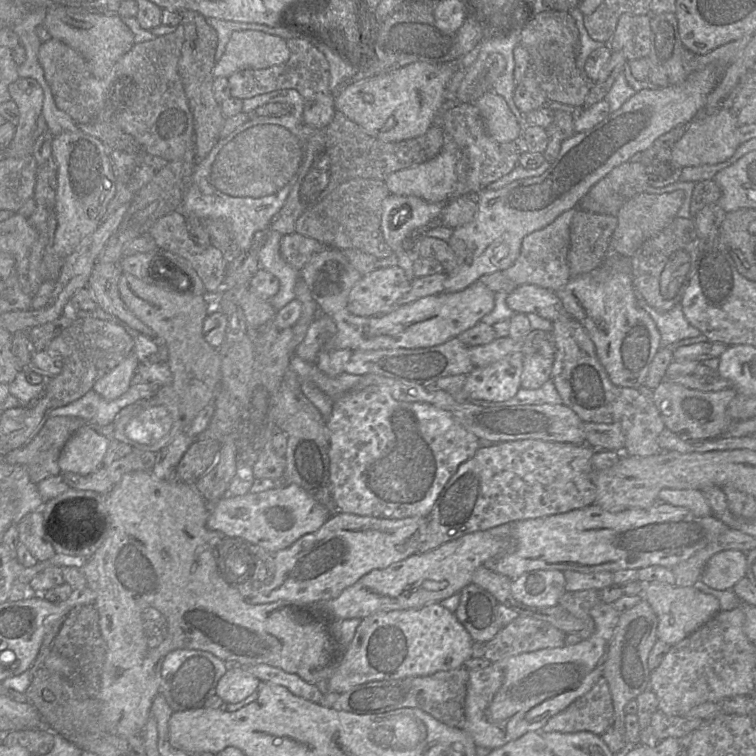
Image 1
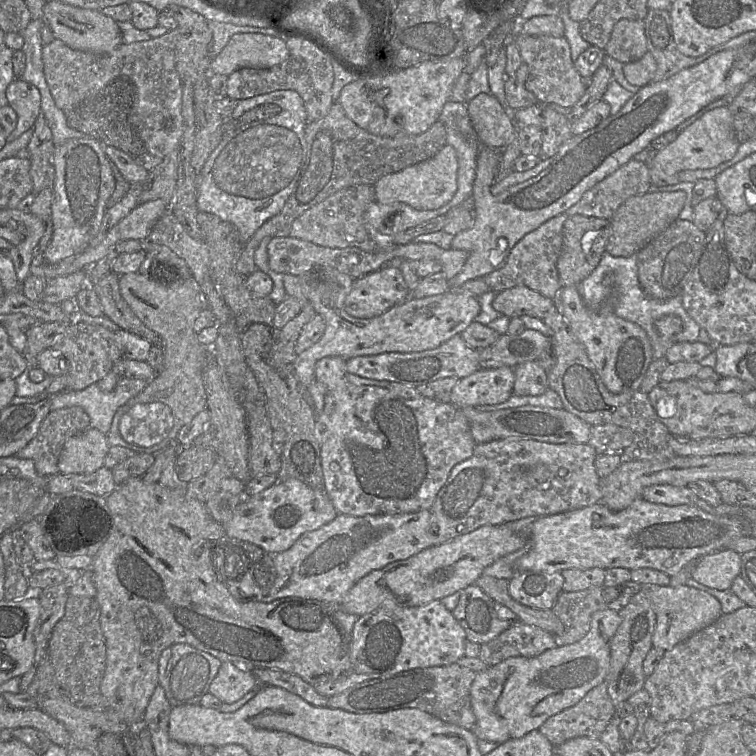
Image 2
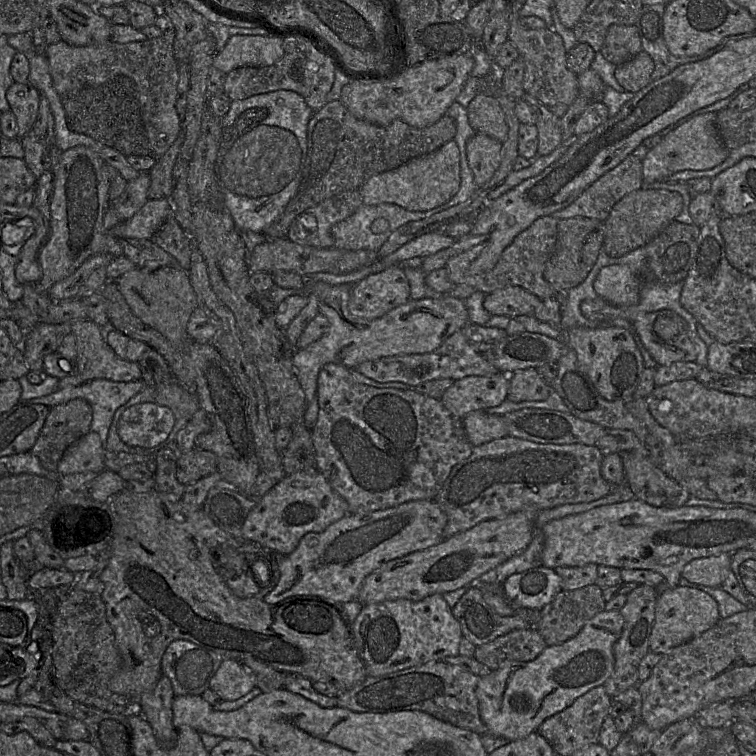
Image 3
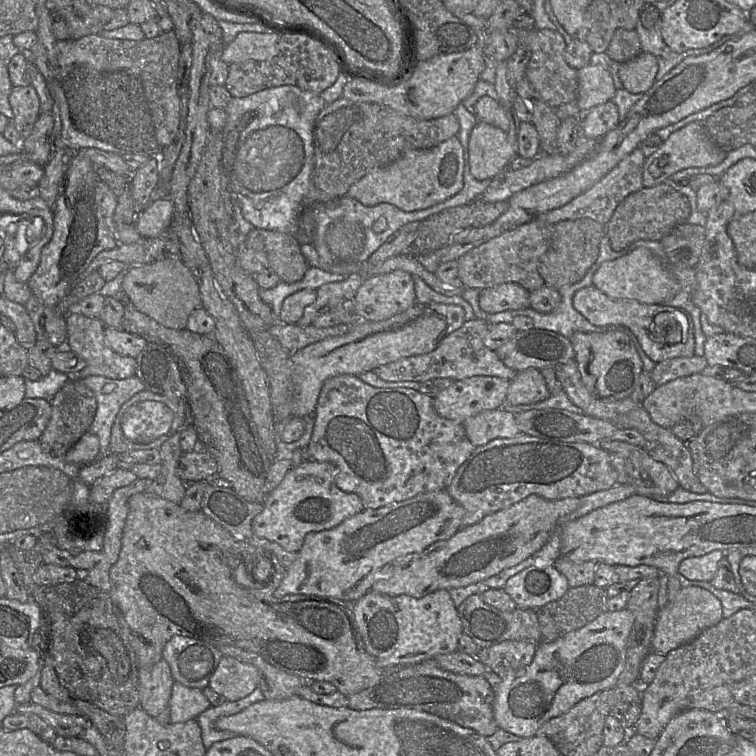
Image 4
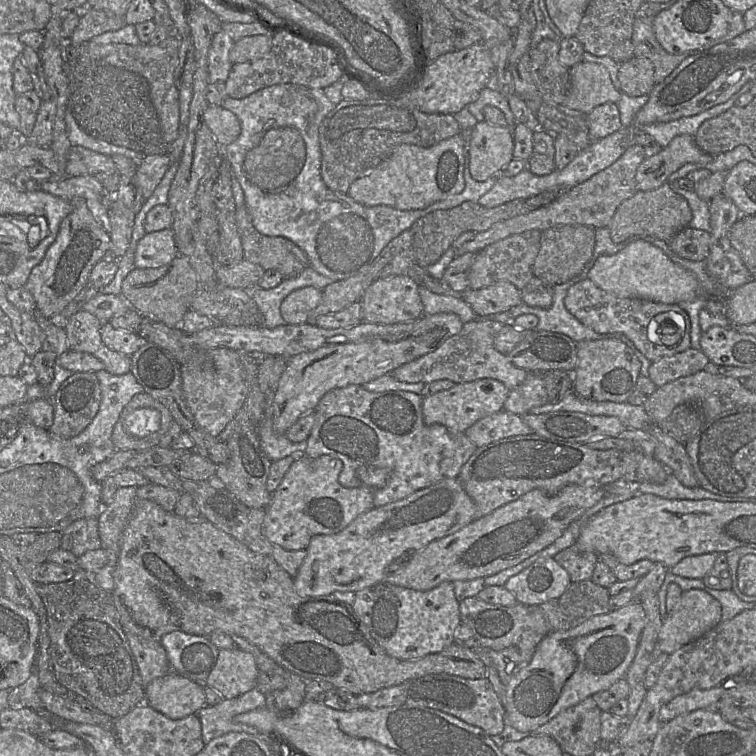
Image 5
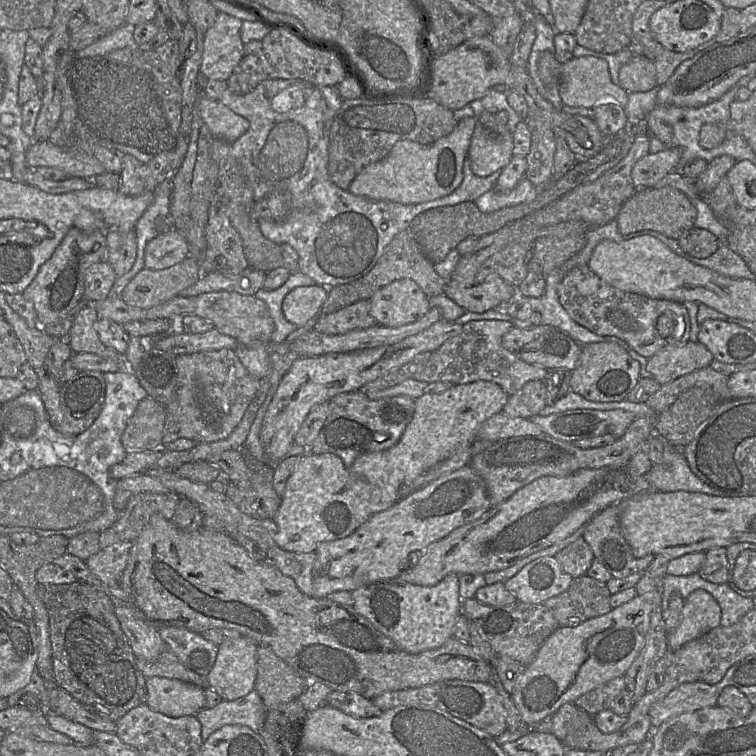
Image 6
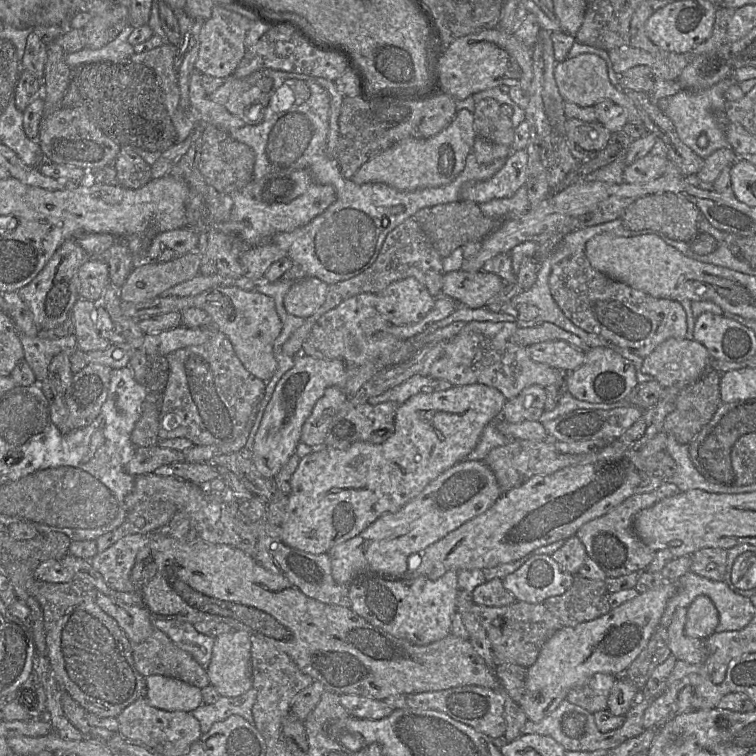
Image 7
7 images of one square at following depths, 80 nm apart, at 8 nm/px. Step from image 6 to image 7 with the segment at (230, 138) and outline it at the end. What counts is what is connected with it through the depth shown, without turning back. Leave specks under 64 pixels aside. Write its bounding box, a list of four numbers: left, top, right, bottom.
[189,70,247,132]

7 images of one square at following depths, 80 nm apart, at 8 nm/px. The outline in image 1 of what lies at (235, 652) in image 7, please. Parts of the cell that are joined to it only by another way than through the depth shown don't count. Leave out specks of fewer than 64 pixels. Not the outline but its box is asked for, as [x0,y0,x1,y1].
[216,665,259,704]

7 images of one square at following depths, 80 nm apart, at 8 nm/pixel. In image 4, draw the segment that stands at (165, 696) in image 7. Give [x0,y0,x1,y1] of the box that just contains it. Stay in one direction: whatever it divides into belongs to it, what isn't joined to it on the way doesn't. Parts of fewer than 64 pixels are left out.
[169,681,210,723]

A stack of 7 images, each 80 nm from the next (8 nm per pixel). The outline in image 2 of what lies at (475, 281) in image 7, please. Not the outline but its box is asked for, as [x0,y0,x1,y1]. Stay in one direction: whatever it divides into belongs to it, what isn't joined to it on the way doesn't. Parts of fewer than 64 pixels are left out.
[492,286,557,319]

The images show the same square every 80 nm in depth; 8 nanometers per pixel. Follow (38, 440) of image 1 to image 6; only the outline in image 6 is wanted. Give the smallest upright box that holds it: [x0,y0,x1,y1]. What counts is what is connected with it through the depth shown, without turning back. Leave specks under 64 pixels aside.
[55,370,105,436]

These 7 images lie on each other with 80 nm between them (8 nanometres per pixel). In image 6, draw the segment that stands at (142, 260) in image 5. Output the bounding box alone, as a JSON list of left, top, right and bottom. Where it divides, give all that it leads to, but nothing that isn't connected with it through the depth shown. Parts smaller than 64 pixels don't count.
[144,228,190,269]

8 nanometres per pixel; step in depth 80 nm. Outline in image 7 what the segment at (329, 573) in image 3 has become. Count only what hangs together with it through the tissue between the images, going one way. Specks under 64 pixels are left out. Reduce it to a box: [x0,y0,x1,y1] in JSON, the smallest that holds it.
[327,459,501,586]

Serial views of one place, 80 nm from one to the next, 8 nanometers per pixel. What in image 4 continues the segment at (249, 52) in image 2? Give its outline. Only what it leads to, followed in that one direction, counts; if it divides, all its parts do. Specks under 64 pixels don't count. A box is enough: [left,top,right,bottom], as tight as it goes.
[221,32,280,65]

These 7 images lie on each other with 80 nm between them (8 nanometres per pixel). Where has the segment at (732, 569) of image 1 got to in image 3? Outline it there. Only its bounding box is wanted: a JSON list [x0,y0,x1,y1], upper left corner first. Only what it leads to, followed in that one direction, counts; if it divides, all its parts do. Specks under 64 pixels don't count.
[682,553,731,587]

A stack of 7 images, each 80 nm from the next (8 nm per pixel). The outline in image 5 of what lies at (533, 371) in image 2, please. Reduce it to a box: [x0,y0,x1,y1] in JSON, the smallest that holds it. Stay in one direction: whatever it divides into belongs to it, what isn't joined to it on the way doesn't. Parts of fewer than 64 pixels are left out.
[503,372,548,416]

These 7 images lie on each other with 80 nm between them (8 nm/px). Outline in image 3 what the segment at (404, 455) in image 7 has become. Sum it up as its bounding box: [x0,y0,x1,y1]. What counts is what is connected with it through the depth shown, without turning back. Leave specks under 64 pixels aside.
[242,371,509,555]

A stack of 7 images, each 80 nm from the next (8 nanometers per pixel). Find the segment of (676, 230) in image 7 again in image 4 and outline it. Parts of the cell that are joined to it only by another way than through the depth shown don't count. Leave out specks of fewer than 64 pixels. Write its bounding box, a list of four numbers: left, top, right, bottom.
[605,183,690,251]

